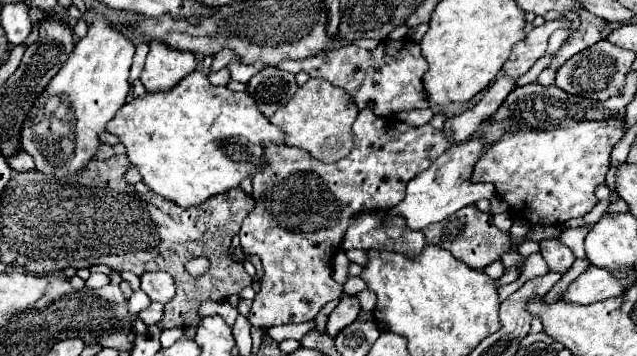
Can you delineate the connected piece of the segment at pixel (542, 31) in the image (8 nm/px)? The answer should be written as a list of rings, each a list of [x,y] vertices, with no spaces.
[[[553,19],[553,21],[545,21],[543,25],[535,27],[531,33],[527,33],[525,41],[517,43],[503,67],[505,75],[509,77],[521,77],[525,75],[533,63],[545,55],[547,51],[547,43],[549,37],[555,29],[571,29],[571,19]]]

